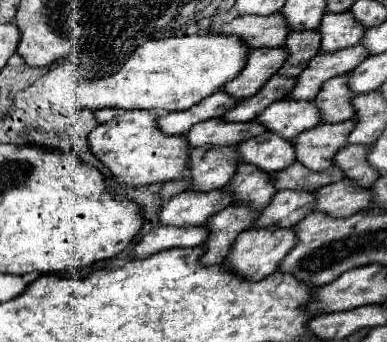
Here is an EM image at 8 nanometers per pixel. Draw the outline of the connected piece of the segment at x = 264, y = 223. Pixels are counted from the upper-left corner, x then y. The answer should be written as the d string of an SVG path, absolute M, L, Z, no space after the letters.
M276 192L250 228L292 228L306 216L304 204L312 204L312 192Z

